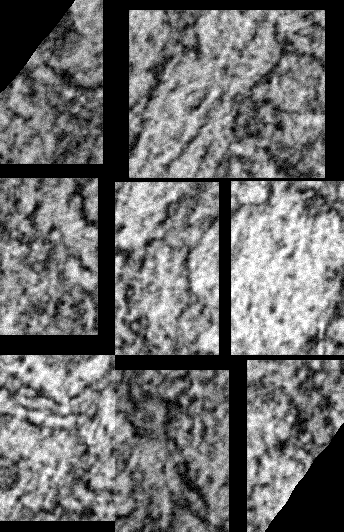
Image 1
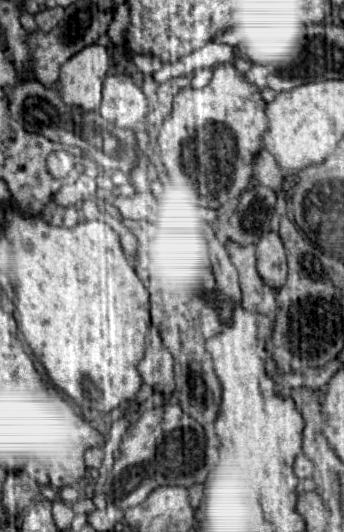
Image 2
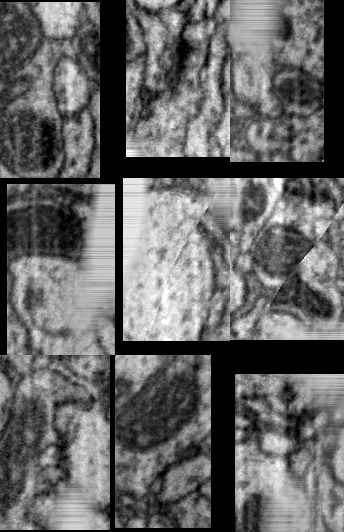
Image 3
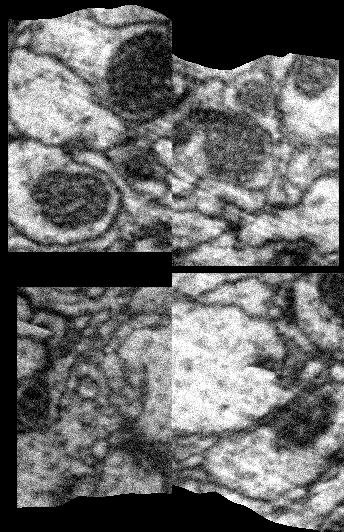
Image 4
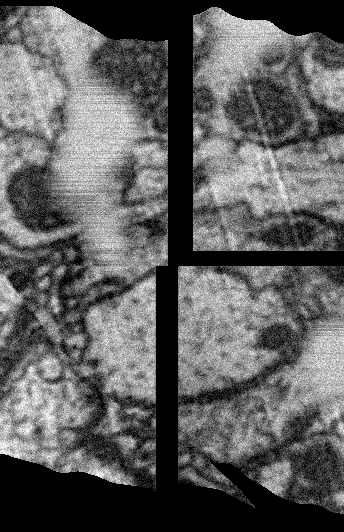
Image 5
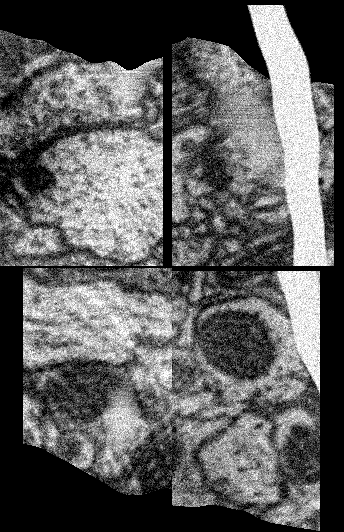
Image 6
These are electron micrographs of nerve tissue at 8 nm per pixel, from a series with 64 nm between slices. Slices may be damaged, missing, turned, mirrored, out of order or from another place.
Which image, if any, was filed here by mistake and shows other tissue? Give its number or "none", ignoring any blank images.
none

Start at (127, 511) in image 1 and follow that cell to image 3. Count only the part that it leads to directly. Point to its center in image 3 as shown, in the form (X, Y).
(251, 71)

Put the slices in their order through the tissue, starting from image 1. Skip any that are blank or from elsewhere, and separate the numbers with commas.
1, 6, 5, 2, 4, 3

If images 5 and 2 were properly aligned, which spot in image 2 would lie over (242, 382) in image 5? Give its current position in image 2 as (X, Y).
(43, 371)

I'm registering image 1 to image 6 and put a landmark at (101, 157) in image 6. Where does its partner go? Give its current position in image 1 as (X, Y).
(310, 282)

